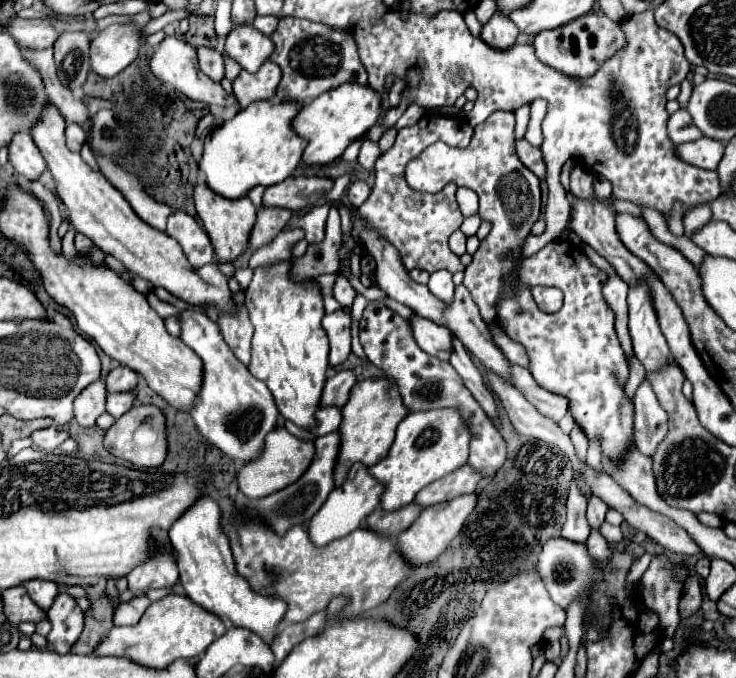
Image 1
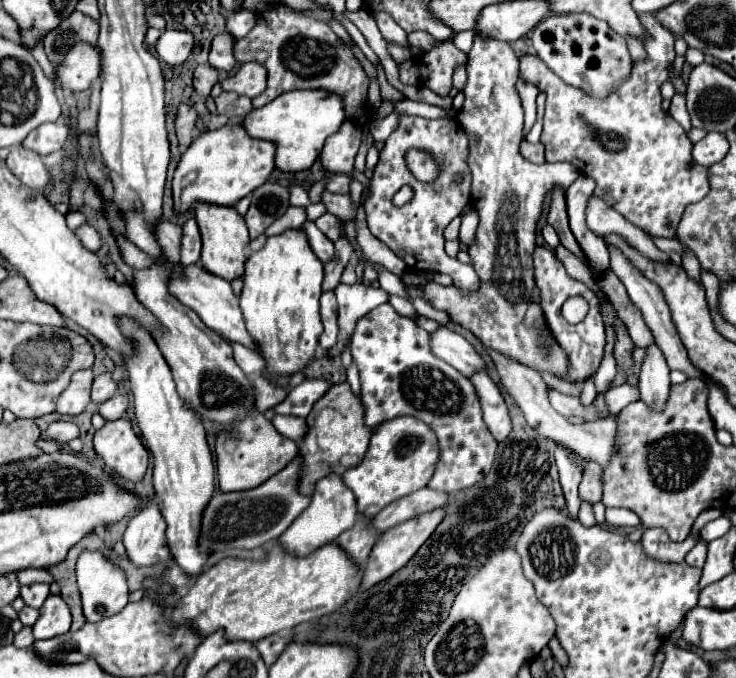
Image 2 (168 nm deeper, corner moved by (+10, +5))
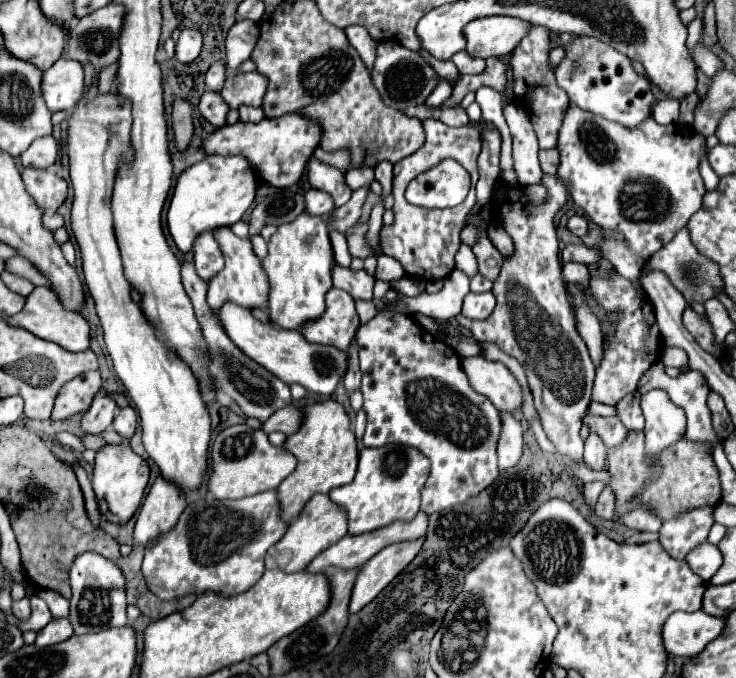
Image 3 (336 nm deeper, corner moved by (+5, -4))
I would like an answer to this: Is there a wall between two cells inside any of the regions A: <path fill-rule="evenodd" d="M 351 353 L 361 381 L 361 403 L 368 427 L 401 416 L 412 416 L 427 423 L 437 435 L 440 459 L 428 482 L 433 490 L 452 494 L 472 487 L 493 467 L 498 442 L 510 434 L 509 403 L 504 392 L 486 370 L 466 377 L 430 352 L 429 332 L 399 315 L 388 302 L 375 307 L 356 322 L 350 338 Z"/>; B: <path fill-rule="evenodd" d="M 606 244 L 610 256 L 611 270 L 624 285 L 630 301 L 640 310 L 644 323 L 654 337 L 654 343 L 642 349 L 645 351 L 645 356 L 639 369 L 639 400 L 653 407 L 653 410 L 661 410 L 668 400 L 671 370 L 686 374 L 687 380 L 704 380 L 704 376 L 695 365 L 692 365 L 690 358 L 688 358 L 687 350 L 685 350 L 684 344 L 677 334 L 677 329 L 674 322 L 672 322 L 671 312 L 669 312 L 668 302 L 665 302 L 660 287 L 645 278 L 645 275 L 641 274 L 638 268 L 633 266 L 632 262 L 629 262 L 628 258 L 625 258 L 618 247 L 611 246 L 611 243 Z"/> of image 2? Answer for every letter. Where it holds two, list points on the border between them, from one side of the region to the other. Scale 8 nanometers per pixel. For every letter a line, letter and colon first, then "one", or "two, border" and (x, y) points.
A: two, border (469, 377), (480, 405), (482, 420), (497, 442)
B: two, border (655, 341), (663, 356), (670, 370)

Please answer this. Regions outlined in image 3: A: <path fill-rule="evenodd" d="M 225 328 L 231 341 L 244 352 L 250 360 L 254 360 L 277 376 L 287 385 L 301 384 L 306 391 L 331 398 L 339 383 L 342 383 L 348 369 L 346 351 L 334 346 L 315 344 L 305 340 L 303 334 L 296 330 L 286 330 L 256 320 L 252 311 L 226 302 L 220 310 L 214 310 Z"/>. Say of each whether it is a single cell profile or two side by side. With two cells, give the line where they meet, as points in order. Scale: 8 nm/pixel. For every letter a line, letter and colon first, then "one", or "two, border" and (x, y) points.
A: one

